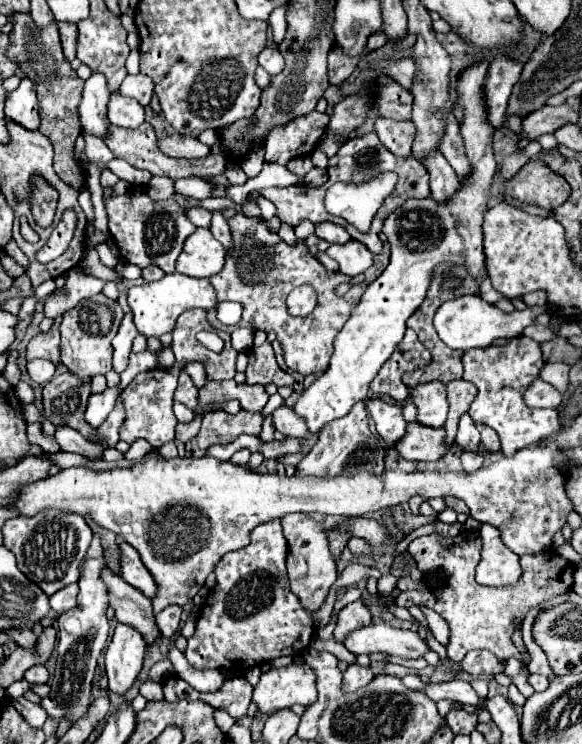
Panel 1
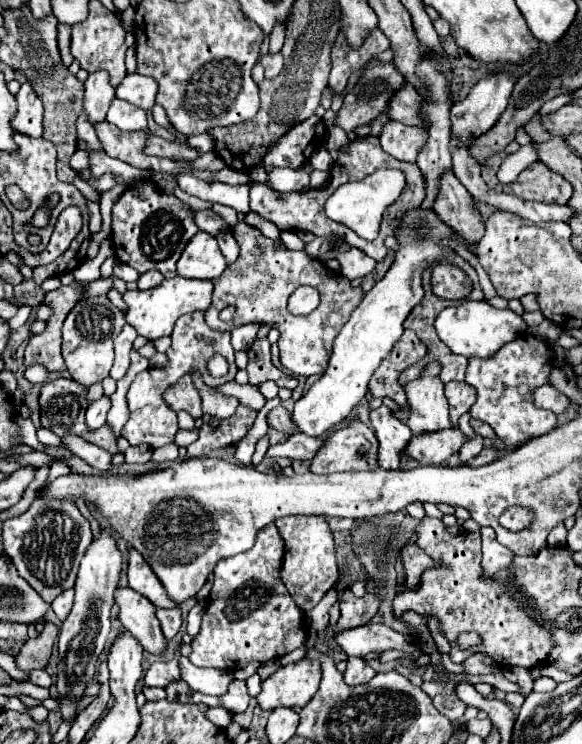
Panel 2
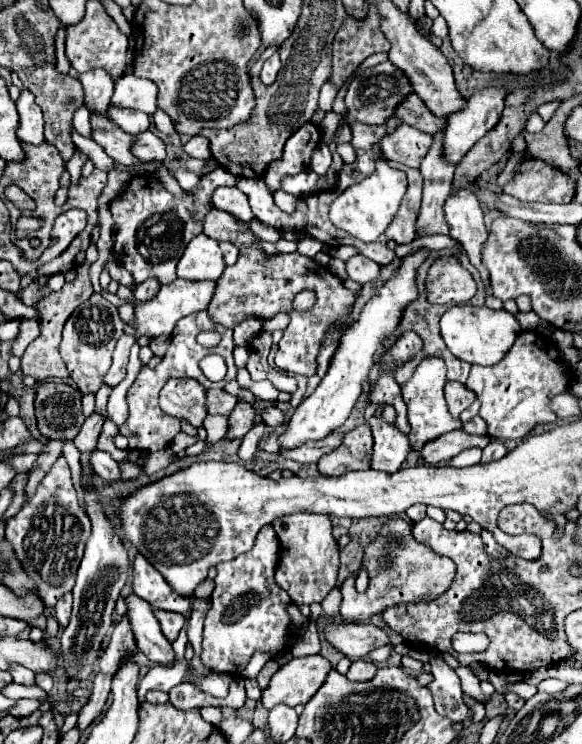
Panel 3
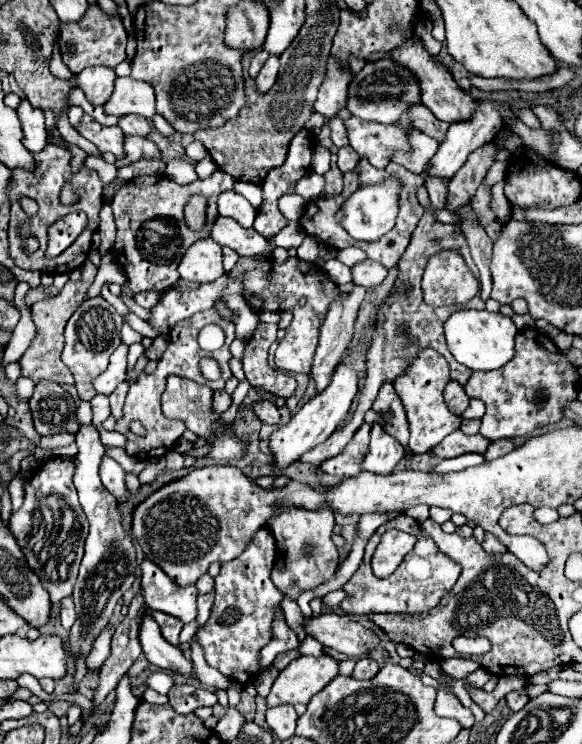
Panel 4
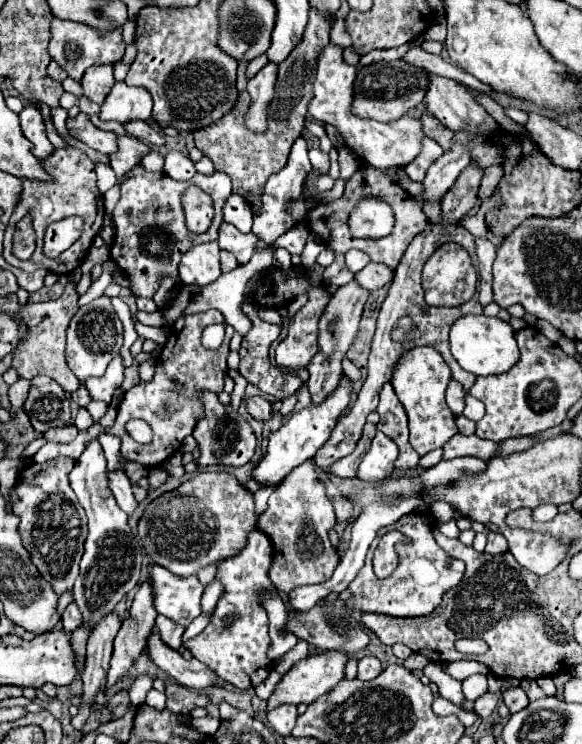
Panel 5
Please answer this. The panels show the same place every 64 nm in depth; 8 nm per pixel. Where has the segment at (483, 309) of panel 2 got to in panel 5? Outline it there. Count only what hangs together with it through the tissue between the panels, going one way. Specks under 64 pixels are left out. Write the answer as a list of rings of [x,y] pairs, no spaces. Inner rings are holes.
[[[484,314],[458,318],[450,330],[450,348],[458,364],[476,376],[504,374],[520,360],[520,350],[516,346],[514,330],[510,324],[498,318],[488,318]]]

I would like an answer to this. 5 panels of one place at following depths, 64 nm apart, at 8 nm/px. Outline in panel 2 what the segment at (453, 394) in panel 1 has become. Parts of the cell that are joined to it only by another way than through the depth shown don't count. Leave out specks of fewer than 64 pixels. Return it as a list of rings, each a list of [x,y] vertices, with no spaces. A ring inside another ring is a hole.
[[[448,382],[446,384],[446,398],[450,402],[450,420],[456,428],[458,418],[462,412],[468,412],[476,402],[476,390],[466,382]]]

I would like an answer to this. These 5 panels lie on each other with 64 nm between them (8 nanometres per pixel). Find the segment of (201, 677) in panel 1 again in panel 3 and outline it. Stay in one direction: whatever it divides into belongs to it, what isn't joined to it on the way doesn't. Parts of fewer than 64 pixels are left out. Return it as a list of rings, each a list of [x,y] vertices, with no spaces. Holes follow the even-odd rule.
[[[190,670],[190,676],[192,676],[192,680],[198,688],[202,688],[204,692],[208,692],[216,698],[224,698],[228,694],[228,684],[232,682],[230,674],[216,674],[216,676],[210,676],[210,678],[196,678]]]

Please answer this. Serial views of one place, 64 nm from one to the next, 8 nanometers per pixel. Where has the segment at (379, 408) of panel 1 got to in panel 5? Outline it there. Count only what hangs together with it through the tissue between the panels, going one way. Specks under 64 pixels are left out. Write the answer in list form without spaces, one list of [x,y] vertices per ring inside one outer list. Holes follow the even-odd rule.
[[[378,432],[358,468],[356,478],[358,480],[386,480],[394,472],[396,458],[398,458],[398,448],[394,446],[394,442],[382,432]]]

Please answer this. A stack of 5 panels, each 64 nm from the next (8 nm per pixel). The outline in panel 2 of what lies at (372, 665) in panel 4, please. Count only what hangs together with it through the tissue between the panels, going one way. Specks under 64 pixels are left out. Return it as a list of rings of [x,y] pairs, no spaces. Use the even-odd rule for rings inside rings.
[[[348,658],[348,668],[350,670],[350,686],[356,686],[356,684],[366,684],[374,678],[374,668],[362,660],[362,658]]]

